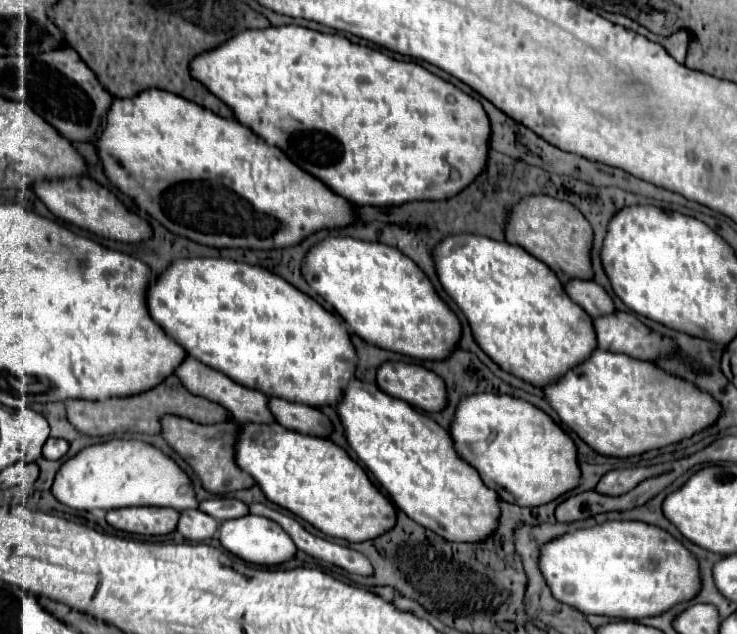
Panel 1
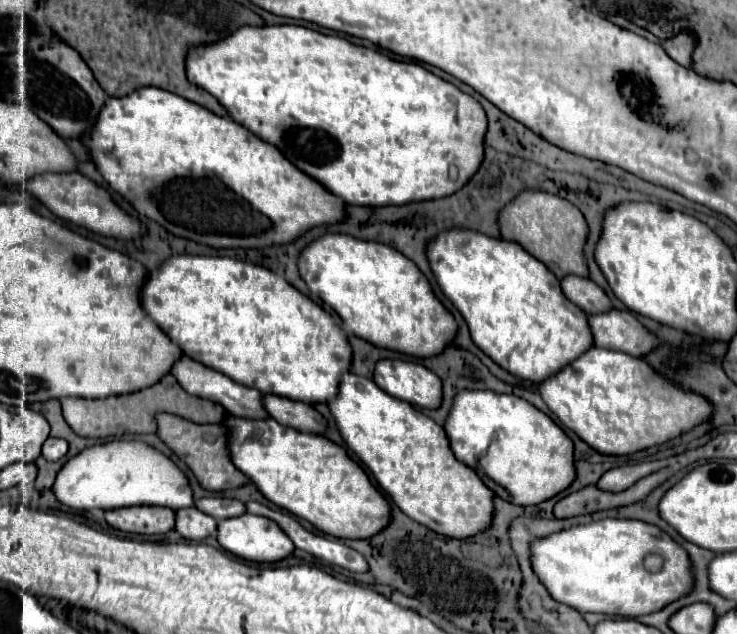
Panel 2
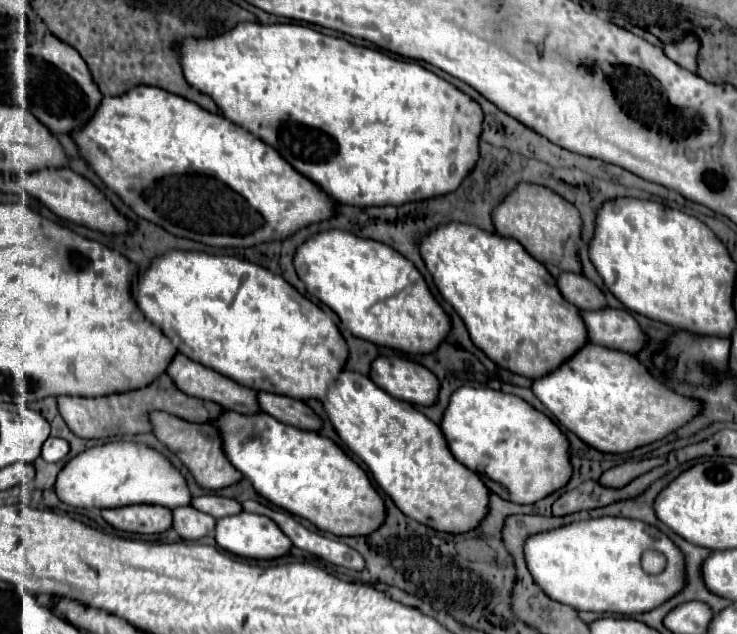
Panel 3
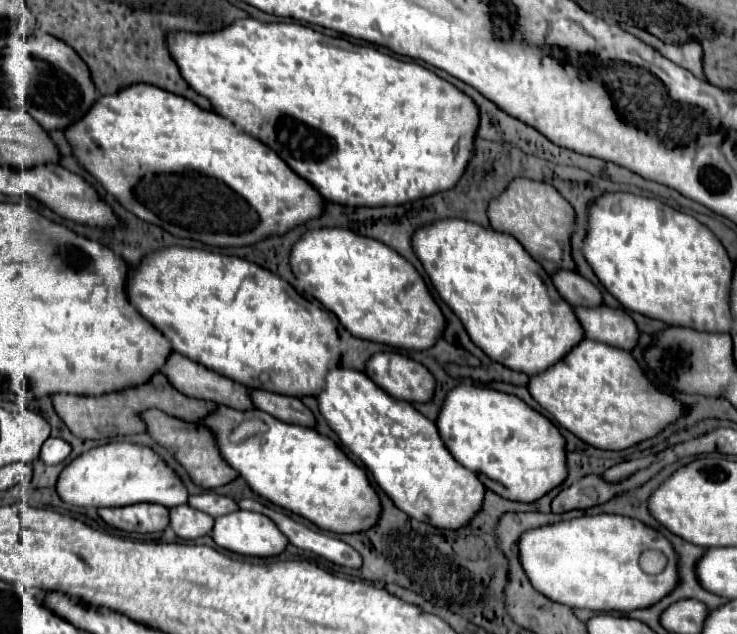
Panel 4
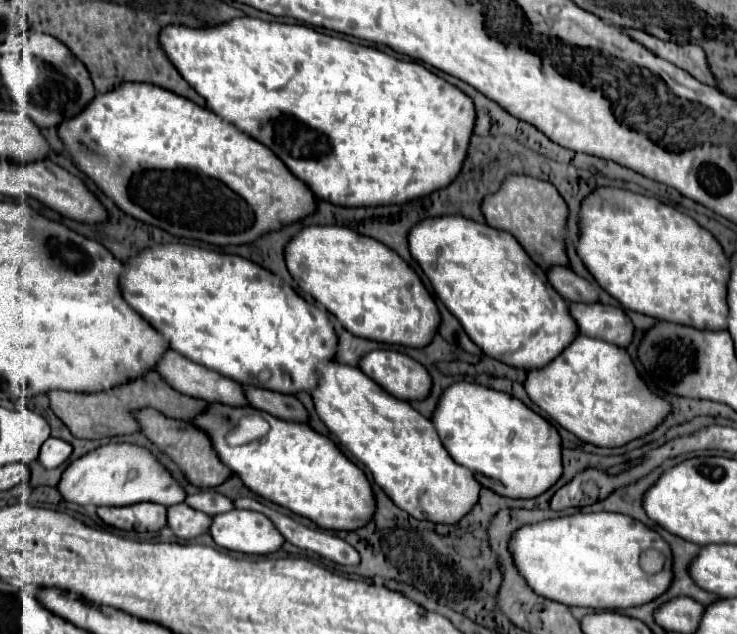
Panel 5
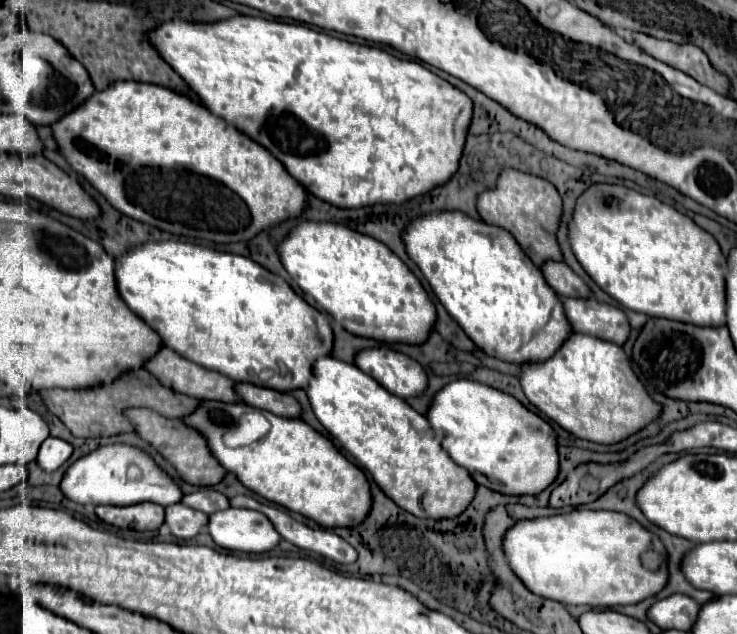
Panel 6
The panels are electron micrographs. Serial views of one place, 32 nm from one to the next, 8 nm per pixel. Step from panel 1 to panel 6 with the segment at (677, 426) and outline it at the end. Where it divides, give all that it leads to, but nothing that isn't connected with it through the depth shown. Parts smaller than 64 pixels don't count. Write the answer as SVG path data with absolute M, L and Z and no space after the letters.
M572 334L550 360L522 366L520 384L528 400L550 420L596 444L622 442L662 414L662 404L650 398L624 350L586 334Z

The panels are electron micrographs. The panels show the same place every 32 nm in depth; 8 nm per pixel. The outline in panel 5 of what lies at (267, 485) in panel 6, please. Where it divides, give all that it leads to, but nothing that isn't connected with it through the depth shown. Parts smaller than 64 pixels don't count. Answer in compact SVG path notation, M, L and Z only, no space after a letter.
M212 404L208 412L196 416L194 420L198 428L210 434L220 460L232 472L236 472L252 492L312 520L322 530L350 532L364 528L364 524L372 520L372 512L376 512L376 498L372 496L372 486L366 474L354 462L350 462L328 436L314 432L308 424L286 422L266 412L264 420L270 424L270 432L266 436L244 446L228 446L226 434L238 424L242 416L252 412L254 408Z

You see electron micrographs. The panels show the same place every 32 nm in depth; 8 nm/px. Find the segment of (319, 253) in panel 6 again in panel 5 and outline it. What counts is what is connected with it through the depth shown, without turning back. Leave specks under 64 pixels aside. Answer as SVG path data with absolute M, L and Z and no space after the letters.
M308 226L286 246L286 266L302 292L320 302L338 318L338 322L348 332L358 338L368 338L382 344L422 348L428 346L438 332L442 318L420 276L396 252L374 238L356 234L354 230L344 226Z

